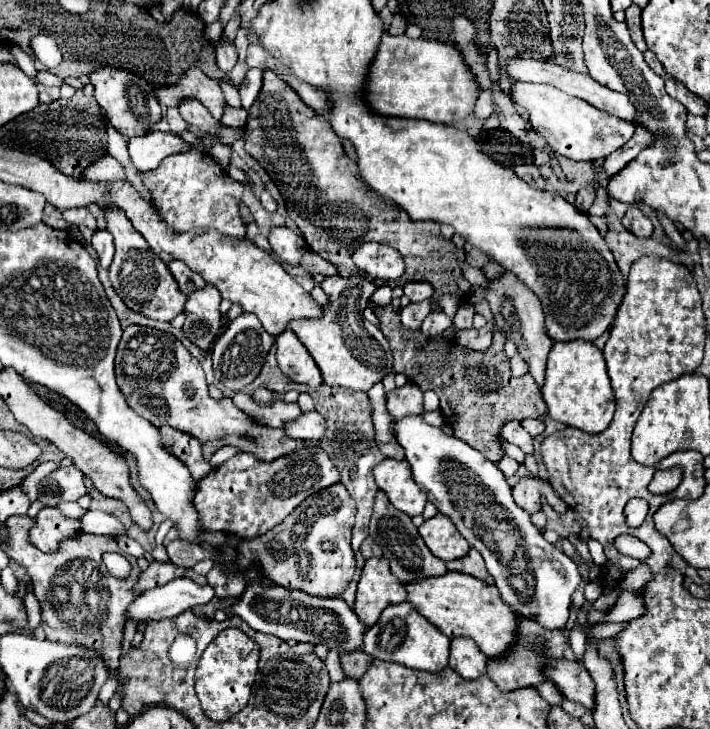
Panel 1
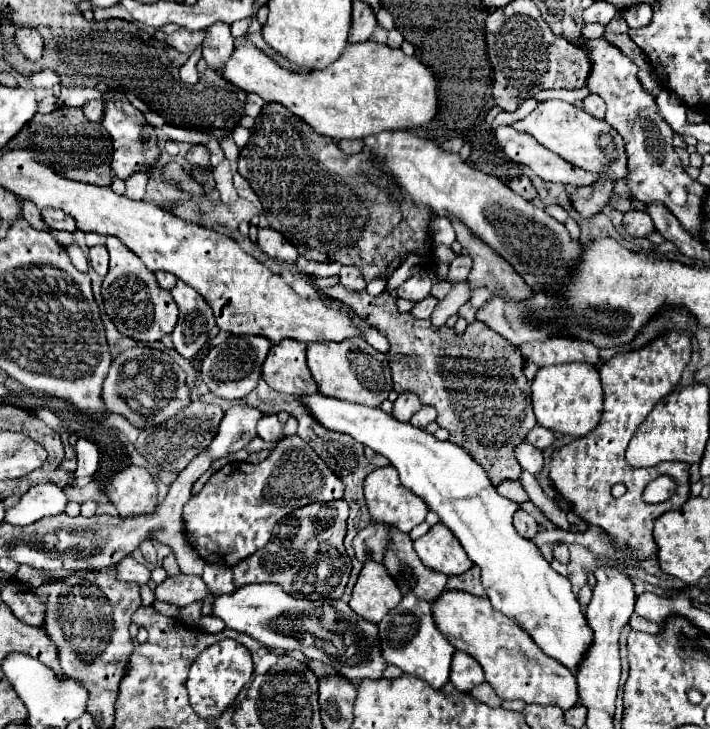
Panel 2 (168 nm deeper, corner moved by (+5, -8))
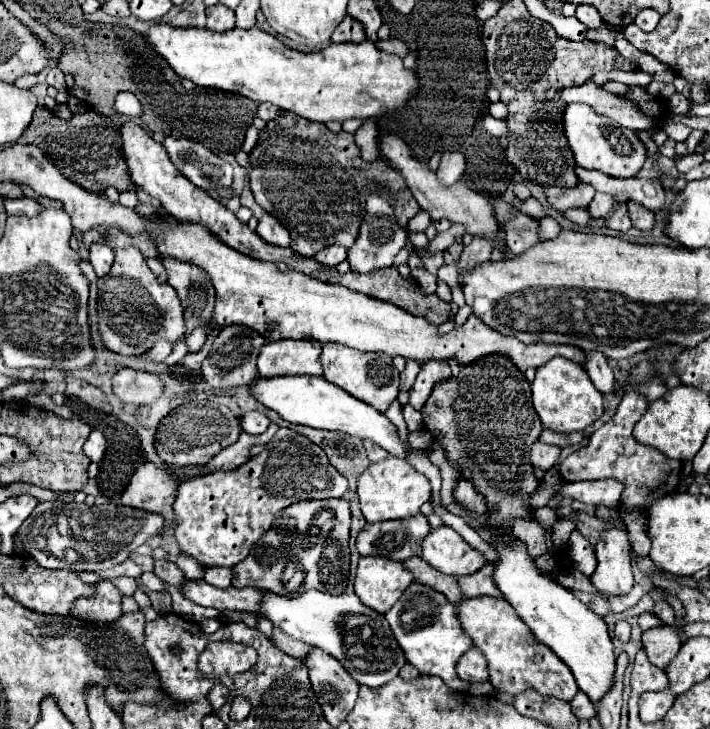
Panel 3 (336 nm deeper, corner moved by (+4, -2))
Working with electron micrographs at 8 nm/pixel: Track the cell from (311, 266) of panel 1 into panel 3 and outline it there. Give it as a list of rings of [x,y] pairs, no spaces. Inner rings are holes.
[[[332,244],[332,246],[326,246],[322,252],[318,252],[318,256],[314,256],[320,264],[326,264],[328,268],[332,266],[338,266],[340,262],[344,262],[348,256],[348,250],[344,246],[338,246],[338,244]]]

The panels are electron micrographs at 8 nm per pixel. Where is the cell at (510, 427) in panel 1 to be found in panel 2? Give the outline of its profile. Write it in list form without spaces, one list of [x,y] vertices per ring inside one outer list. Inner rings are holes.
[[[521,442],[517,448],[515,448],[515,458],[519,460],[519,464],[529,470],[531,474],[537,474],[541,472],[543,468],[543,454],[539,448],[535,448],[533,444],[529,442]]]

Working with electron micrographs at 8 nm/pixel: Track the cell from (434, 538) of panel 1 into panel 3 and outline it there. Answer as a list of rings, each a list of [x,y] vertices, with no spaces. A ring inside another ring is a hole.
[[[440,526],[430,532],[430,538],[422,544],[422,558],[450,576],[468,576],[486,564],[486,558],[450,526]]]

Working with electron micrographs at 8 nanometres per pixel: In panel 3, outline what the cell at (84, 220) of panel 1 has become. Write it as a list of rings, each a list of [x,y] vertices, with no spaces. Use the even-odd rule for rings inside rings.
[[[18,198],[18,200],[4,200],[4,208],[8,216],[34,216],[38,214],[38,208],[42,208],[36,200],[30,198]]]

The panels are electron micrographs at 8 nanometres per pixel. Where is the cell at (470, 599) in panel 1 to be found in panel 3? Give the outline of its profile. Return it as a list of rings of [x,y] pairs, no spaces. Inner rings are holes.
[[[466,598],[458,606],[458,616],[466,634],[472,636],[474,646],[480,648],[486,656],[490,684],[496,690],[516,696],[532,688],[544,696],[554,696],[560,700],[572,700],[578,694],[580,688],[570,668],[566,668],[566,664],[562,664],[562,660],[558,660],[558,656],[554,656],[554,652],[550,652],[546,644],[536,640],[530,628],[526,628],[522,618],[504,598]]]

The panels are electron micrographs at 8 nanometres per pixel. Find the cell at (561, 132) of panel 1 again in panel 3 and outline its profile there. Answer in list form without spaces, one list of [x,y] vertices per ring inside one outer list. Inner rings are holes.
[[[568,104],[564,112],[564,128],[576,164],[586,170],[598,170],[612,178],[634,178],[648,158],[646,146],[634,130],[614,124],[610,118],[596,114],[588,104]]]

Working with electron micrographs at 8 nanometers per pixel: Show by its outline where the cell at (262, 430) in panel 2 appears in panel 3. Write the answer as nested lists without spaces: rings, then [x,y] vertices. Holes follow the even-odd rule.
[[[246,412],[246,414],[242,416],[242,420],[240,420],[242,430],[244,430],[246,434],[252,434],[252,436],[262,434],[262,432],[268,428],[268,424],[270,424],[270,420],[268,420],[262,412]]]

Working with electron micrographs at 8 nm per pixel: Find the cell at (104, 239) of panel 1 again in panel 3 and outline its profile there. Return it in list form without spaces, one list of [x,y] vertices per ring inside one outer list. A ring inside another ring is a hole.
[[[92,244],[88,260],[94,266],[94,272],[98,276],[106,276],[106,272],[110,270],[110,266],[114,262],[114,252],[106,244]]]

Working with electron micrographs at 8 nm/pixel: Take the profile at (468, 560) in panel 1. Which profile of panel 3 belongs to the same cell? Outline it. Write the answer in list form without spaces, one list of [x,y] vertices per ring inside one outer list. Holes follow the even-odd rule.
[[[486,564],[478,572],[458,578],[458,584],[460,584],[464,596],[466,598],[476,598],[476,596],[494,596],[494,598],[498,598],[498,596],[502,596],[502,592],[498,590],[498,586],[492,580],[492,572],[494,572],[494,566]]]

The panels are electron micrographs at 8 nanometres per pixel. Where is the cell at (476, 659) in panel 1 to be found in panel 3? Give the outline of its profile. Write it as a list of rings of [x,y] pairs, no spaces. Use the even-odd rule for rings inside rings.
[[[470,648],[464,656],[460,656],[456,664],[456,674],[460,680],[476,684],[488,680],[488,664],[478,648]]]

